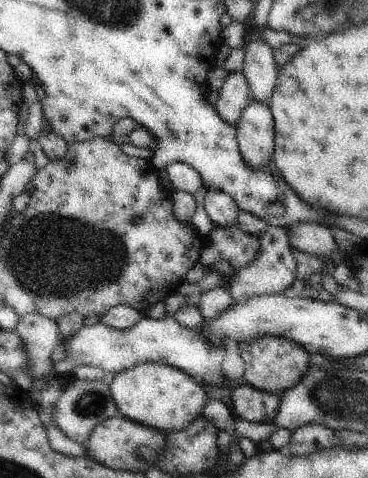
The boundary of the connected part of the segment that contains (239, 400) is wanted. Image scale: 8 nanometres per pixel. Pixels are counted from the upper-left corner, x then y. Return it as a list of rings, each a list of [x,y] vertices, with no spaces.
[[[242,382],[231,390],[234,418],[249,423],[267,424],[277,418],[281,405],[281,396],[265,393]]]

